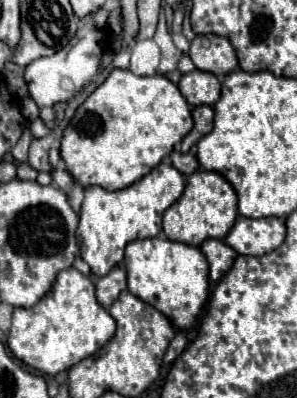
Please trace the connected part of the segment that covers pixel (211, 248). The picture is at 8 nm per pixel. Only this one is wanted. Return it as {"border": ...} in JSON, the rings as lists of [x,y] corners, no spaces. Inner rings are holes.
{"border":[[[208,239],[202,243],[200,249],[208,259],[212,281],[220,281],[226,275],[226,271],[230,271],[234,259],[238,257],[238,253],[232,247],[228,247],[222,239]]]}

